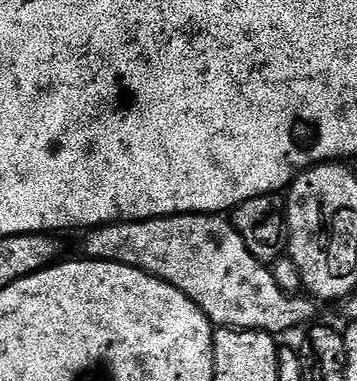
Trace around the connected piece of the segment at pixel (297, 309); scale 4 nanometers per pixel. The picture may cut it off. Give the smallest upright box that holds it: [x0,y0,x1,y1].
[81,213,315,335]

